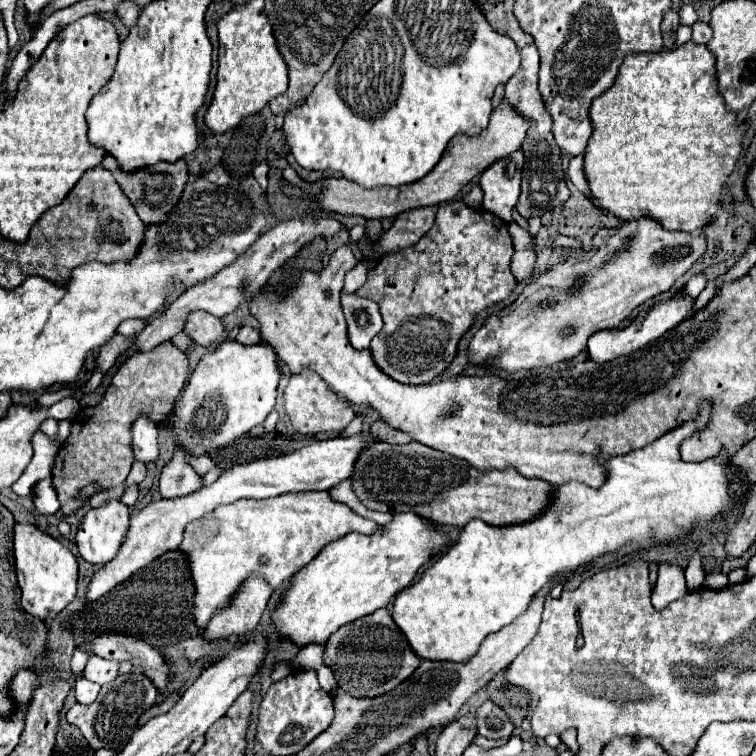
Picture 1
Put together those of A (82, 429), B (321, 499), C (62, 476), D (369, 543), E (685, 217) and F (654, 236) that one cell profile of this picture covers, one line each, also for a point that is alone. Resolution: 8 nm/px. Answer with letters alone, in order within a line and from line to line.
A C
B
D
E
F

